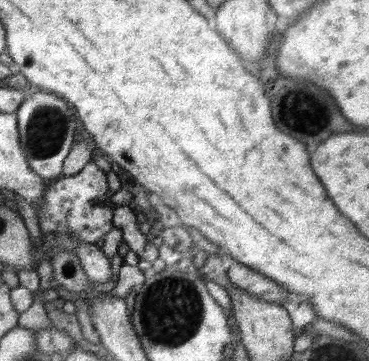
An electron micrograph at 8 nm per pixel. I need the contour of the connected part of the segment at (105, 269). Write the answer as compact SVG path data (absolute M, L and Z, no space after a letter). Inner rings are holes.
M80 242L74 253L91 283L102 284L111 281L113 272L110 269L109 258L96 243Z

